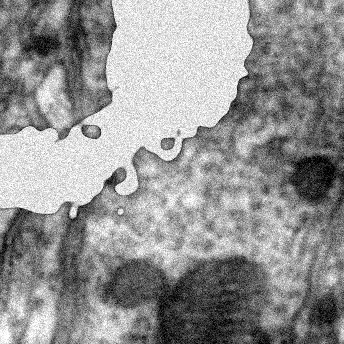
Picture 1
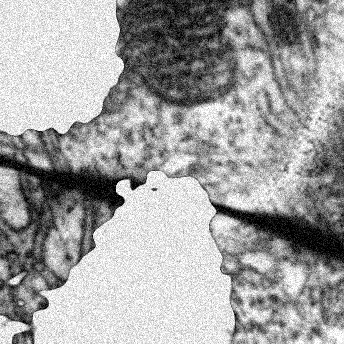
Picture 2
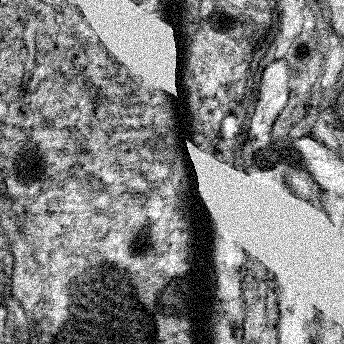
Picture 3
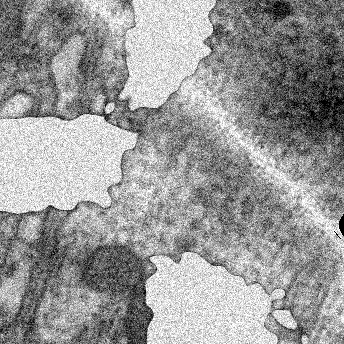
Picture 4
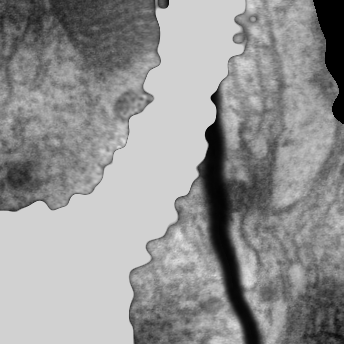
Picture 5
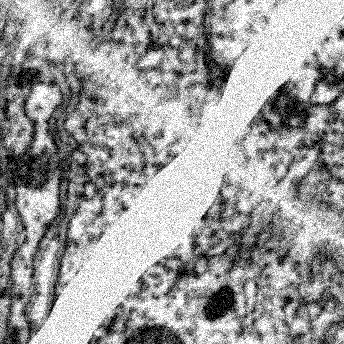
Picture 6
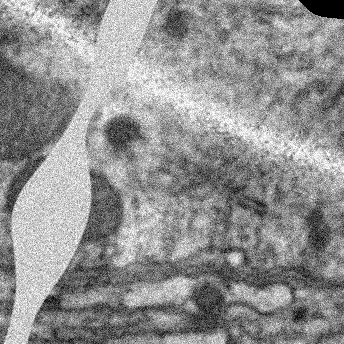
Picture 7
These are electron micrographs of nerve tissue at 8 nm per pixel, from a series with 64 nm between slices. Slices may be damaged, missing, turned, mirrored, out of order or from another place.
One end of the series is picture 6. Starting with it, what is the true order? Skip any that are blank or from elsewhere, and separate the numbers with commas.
6, 5, 7, 3, 4, 1, 2

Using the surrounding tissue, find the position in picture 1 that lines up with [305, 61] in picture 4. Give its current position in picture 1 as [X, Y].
[265, 33]

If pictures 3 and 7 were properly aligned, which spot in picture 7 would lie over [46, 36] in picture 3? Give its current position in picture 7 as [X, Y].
[319, 23]

